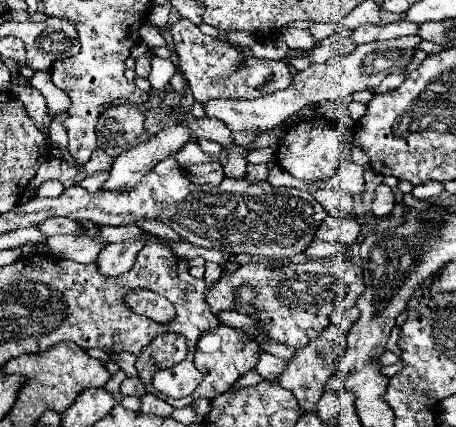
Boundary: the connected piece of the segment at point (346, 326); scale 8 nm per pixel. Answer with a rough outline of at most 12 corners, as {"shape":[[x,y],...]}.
{"shape":[[358,307],[336,311],[330,321],[346,333],[360,317]]}

